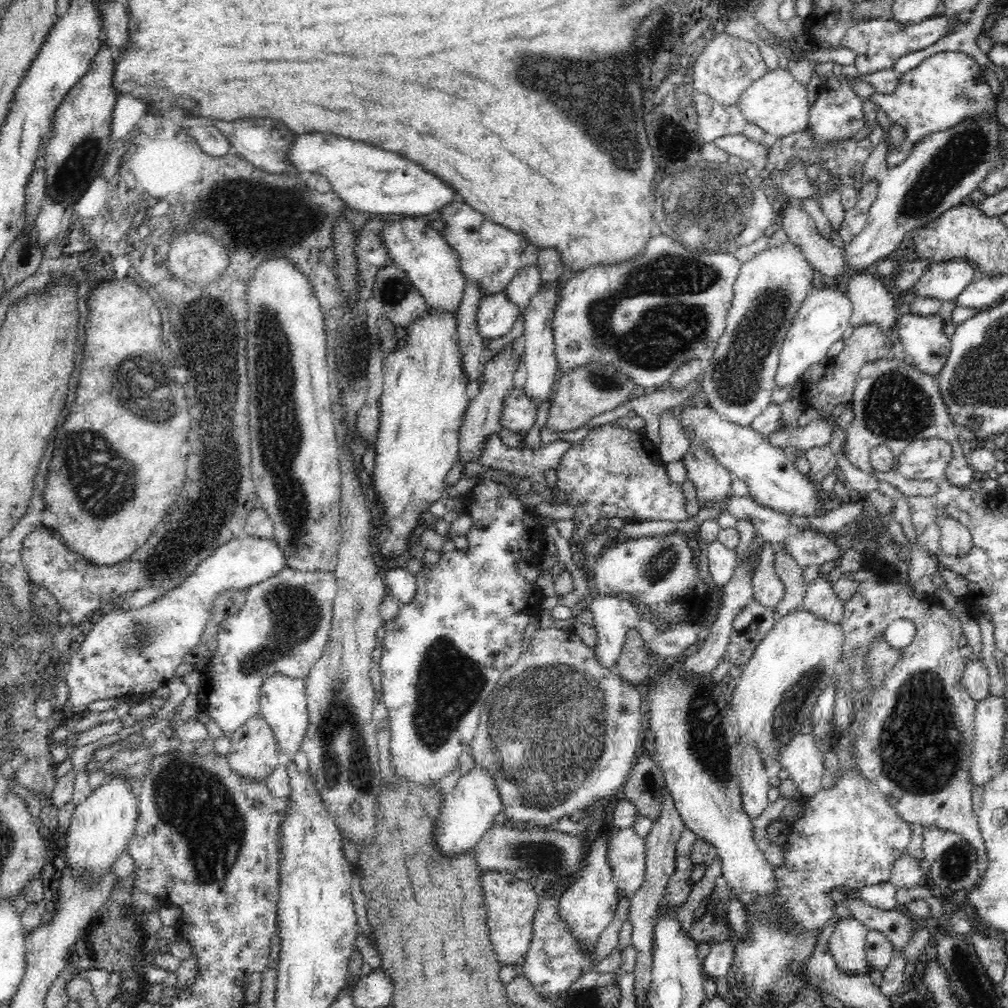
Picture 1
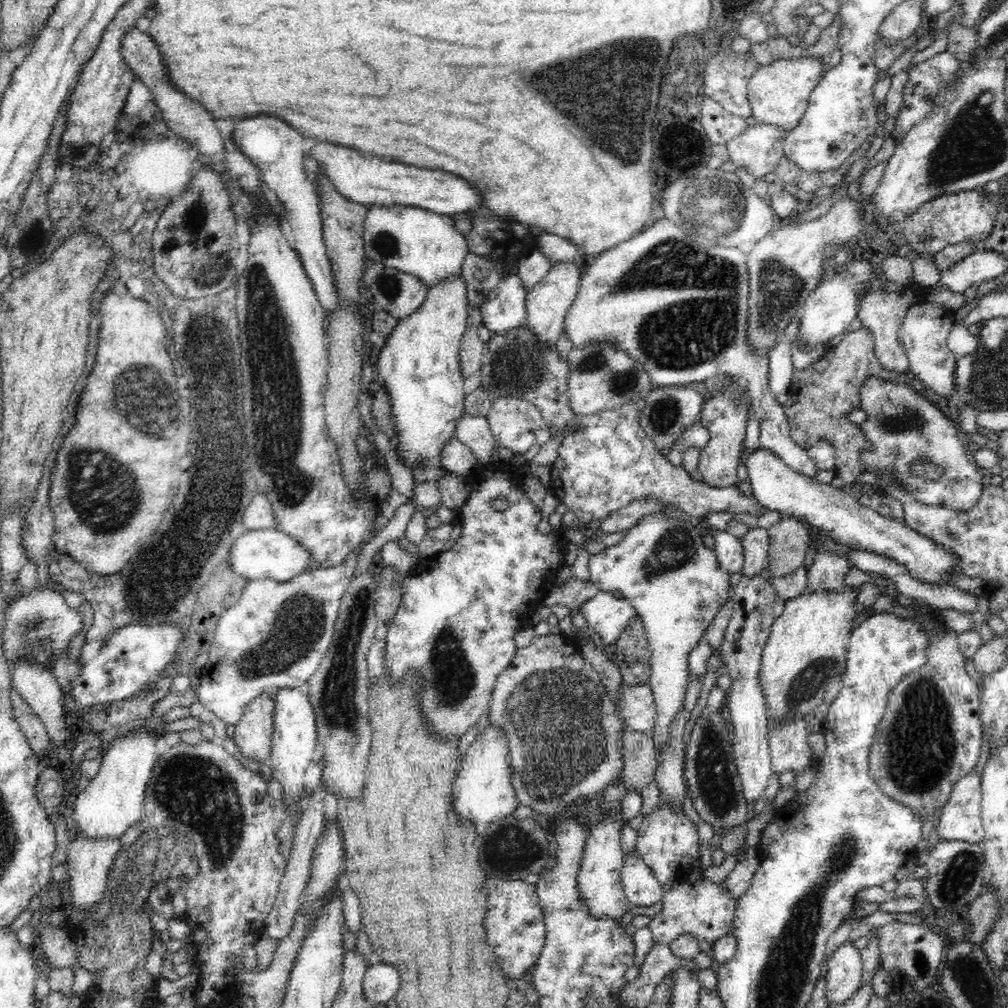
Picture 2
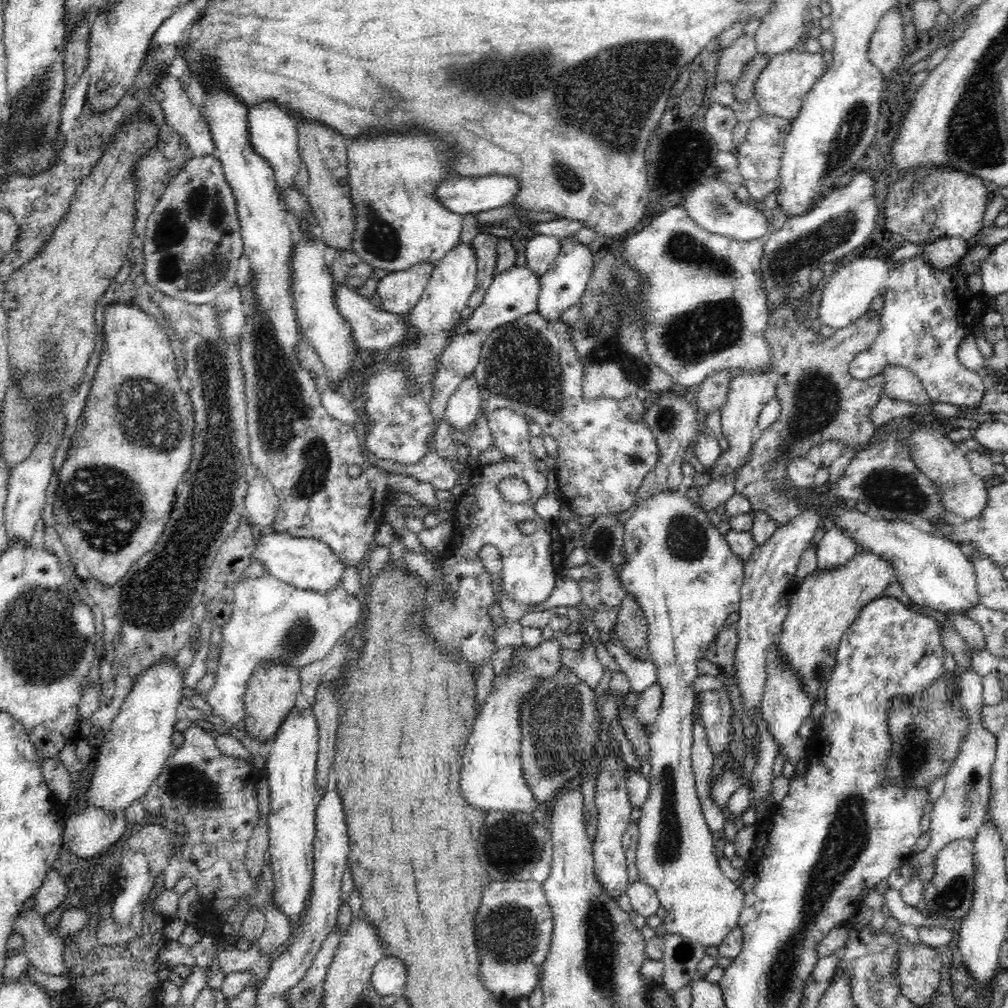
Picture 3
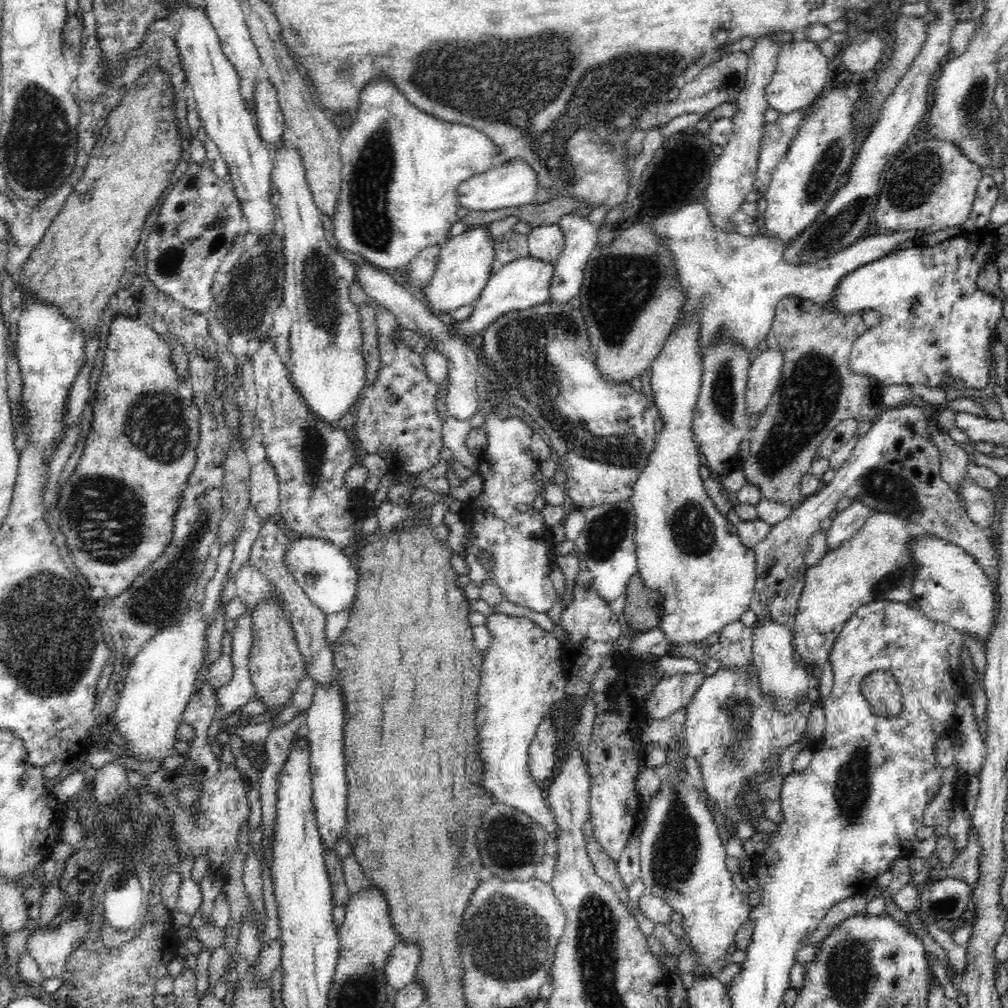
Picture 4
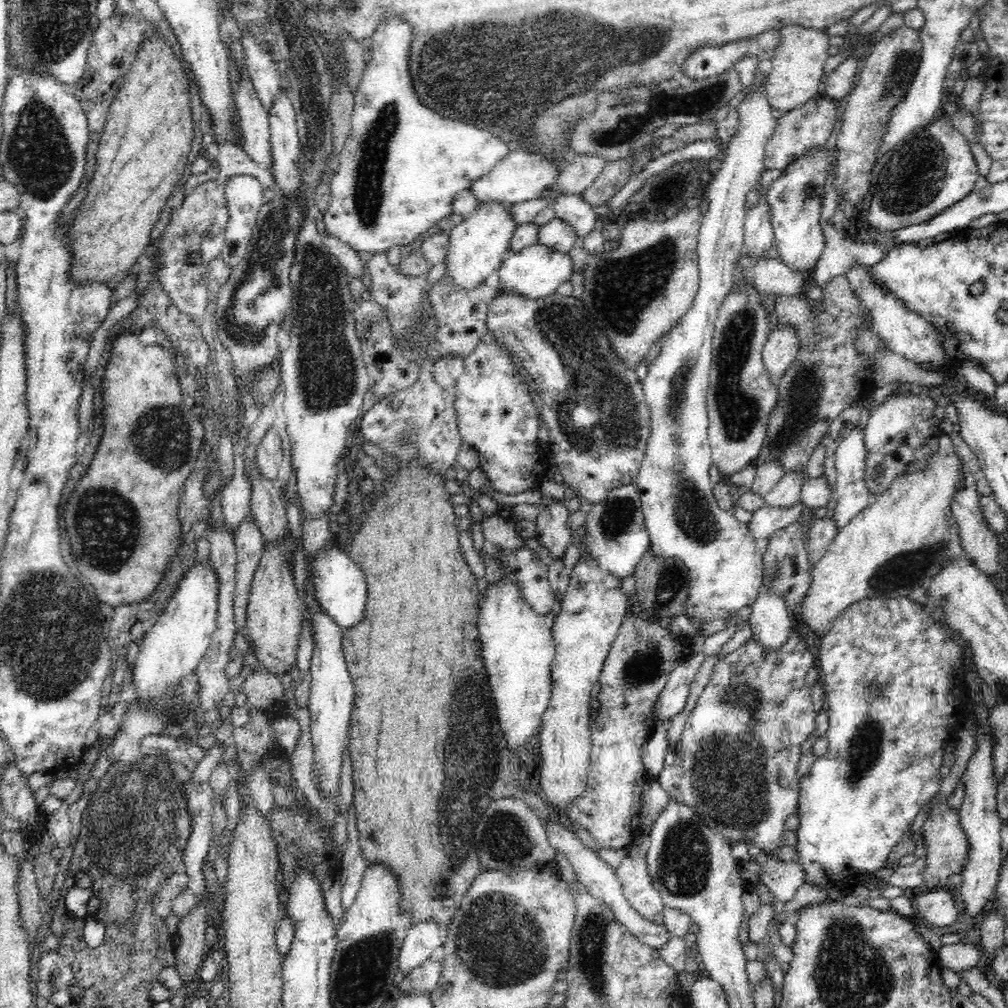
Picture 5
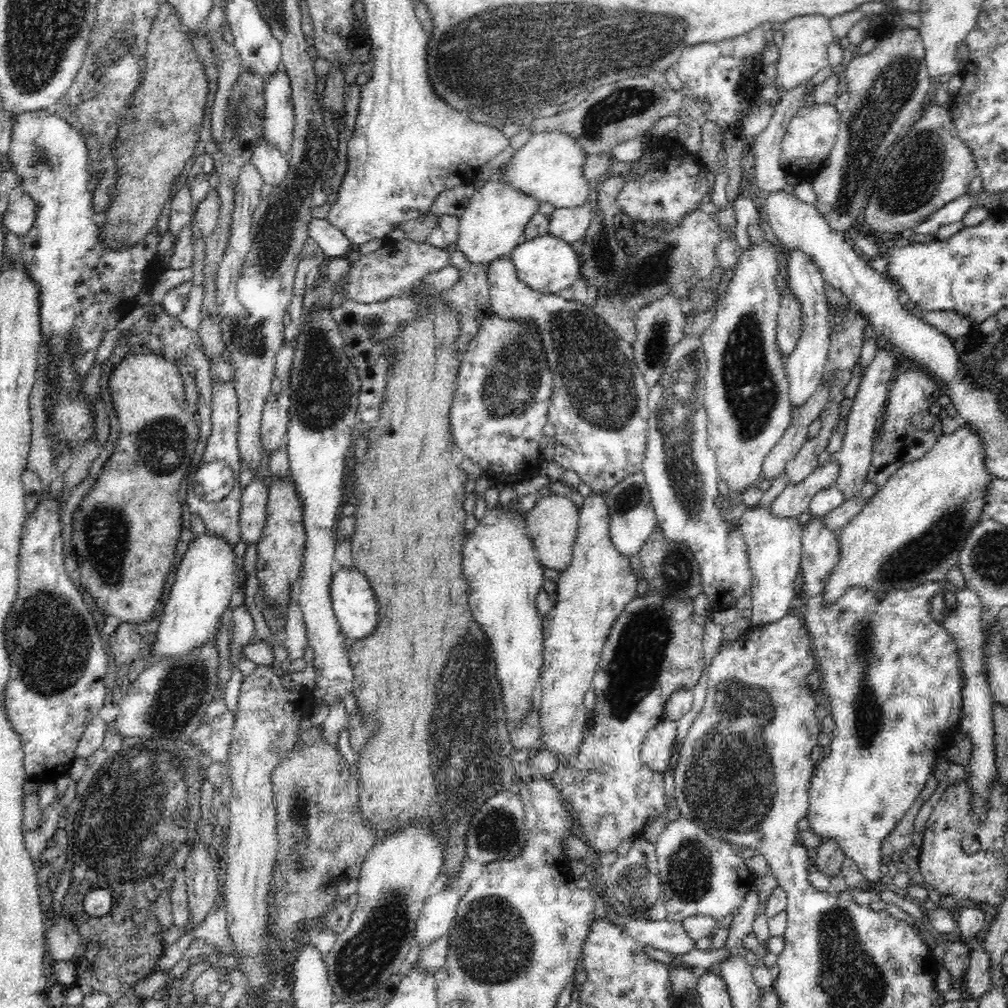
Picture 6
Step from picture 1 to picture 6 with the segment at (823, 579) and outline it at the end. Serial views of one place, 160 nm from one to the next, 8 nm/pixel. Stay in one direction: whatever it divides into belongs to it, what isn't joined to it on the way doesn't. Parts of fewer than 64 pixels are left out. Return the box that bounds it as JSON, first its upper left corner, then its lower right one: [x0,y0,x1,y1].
[830,348,896,500]

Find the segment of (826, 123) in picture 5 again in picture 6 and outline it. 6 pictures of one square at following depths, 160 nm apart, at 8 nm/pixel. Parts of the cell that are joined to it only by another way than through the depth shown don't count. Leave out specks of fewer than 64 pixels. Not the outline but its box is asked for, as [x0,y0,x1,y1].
[779,103,840,182]

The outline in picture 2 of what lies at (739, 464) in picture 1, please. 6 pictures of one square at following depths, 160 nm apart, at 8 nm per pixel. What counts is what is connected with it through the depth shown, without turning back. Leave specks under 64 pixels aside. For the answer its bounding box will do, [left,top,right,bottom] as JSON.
[740,444,960,585]

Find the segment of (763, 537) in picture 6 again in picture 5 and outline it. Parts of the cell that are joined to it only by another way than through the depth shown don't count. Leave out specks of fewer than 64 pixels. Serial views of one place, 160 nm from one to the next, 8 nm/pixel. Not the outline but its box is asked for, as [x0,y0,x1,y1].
[748,586,793,652]

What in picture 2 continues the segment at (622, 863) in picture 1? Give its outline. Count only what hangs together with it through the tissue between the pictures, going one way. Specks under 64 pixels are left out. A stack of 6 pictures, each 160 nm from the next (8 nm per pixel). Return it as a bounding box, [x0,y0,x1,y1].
[621,849,662,906]

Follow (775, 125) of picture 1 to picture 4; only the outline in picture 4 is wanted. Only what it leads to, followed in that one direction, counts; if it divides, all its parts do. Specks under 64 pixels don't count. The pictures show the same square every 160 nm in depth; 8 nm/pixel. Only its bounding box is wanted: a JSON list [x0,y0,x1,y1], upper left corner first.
[766,36,828,114]

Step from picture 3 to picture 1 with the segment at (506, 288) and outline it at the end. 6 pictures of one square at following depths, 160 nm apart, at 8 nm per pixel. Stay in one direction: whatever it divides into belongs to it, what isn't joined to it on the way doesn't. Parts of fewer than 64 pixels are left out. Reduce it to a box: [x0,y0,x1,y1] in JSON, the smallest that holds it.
[476,291,522,341]

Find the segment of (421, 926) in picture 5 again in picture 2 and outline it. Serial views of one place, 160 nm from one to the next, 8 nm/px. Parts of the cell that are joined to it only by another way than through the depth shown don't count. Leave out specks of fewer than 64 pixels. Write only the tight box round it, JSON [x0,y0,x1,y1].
[363,963,401,1004]

